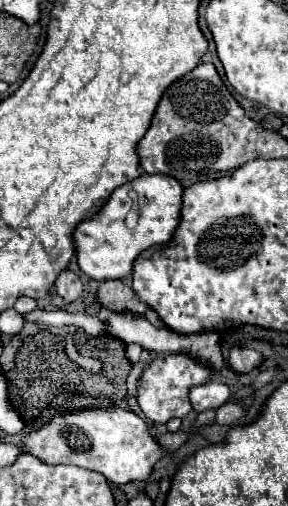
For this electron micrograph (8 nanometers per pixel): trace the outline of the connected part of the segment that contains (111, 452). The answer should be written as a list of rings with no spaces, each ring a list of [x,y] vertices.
[[[123,408],[81,410],[55,416],[41,430],[33,430],[25,436],[25,452],[41,458],[45,464],[73,464],[95,470],[113,484],[147,480],[155,462],[163,456],[163,450],[151,438],[145,420]]]

